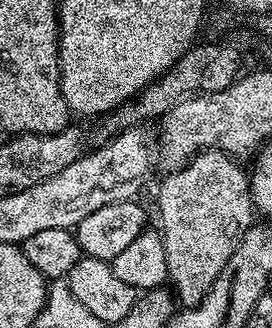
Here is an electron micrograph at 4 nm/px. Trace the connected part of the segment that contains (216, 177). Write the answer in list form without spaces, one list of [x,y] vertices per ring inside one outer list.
[[[216,149],[198,152],[183,167],[170,172],[159,187],[159,225],[167,252],[169,281],[182,308],[197,307],[201,303],[247,229],[254,224],[255,208],[249,193],[248,174],[236,163],[232,156]]]

